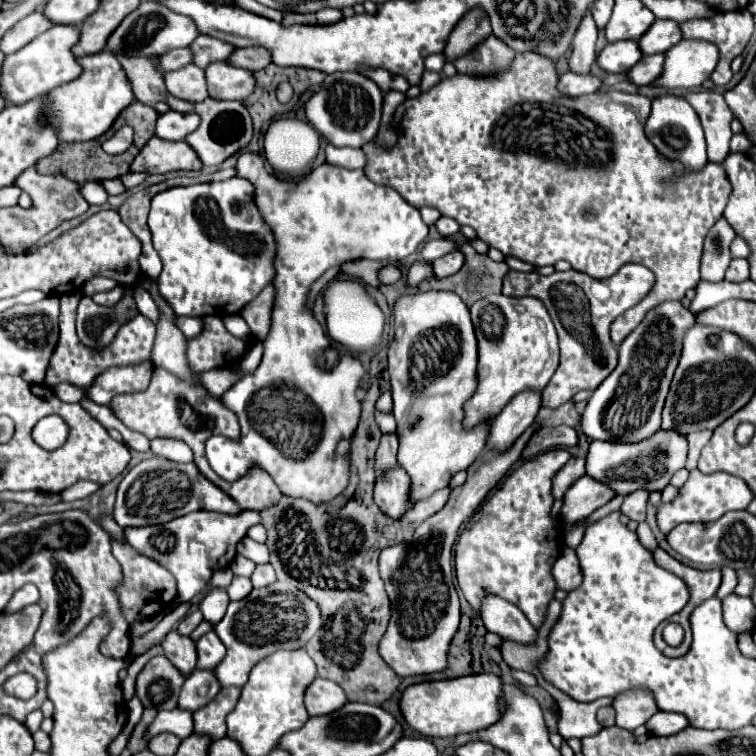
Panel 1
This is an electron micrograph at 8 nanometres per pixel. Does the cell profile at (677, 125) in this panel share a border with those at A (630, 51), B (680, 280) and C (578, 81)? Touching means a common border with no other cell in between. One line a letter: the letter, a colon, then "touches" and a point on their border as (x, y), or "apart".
A: apart
B: touches (659, 150)
C: apart

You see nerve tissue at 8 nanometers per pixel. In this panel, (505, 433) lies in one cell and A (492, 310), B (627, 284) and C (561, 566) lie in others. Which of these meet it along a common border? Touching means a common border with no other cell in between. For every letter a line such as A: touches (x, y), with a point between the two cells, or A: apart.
A: touches (514, 397)
B: touches (541, 398)
C: apart

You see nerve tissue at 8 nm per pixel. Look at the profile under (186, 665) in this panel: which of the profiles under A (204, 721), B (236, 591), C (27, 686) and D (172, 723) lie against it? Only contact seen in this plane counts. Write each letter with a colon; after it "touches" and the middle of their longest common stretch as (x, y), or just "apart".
A: apart
B: apart
C: apart
D: apart

